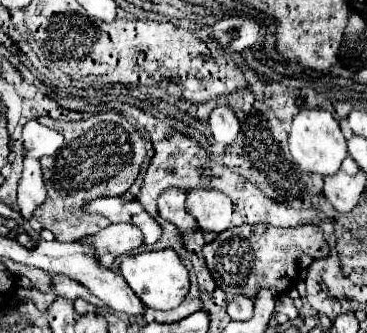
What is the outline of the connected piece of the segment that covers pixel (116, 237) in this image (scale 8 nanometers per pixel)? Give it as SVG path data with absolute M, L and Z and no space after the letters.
M116 223L98 231L98 235L84 237L82 243L94 245L100 265L110 267L116 257L138 249L144 241L142 241L142 233L138 233L138 227L130 223Z

